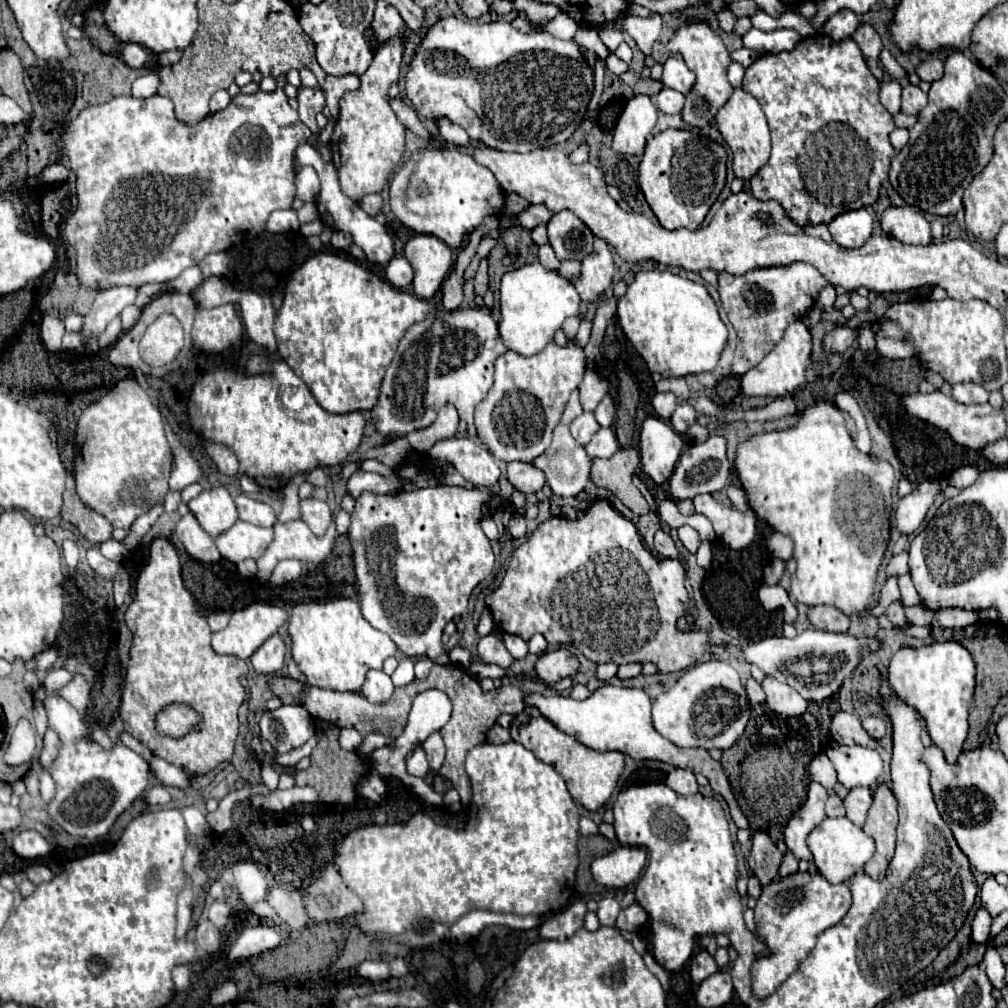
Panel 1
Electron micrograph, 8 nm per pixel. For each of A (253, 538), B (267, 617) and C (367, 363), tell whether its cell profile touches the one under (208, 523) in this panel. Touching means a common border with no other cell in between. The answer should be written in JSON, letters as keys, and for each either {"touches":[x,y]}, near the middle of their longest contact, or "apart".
{"A":{"touches":[227,529]},"B":"apart","C":"apart"}

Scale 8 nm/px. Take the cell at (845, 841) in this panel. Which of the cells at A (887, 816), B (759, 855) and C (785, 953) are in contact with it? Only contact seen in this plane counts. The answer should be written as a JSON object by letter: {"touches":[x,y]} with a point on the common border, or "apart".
{"A":{"touches":[874,843]},"B":"apart","C":{"touches":[829,881]}}

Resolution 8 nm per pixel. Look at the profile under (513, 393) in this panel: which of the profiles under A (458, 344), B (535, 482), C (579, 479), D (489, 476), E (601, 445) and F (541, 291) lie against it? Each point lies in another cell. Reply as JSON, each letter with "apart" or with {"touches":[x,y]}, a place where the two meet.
{"A":{"touches":[492,382]},"B":{"touches":[519,461]},"C":{"touches":[550,444]},"D":{"touches":[488,449]},"E":"apart","F":{"touches":[533,353]}}

